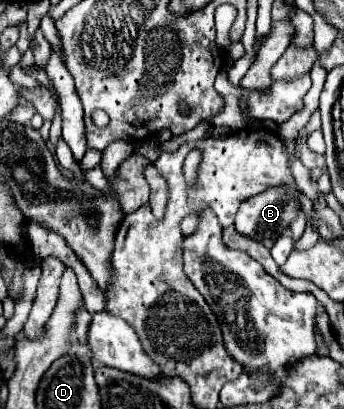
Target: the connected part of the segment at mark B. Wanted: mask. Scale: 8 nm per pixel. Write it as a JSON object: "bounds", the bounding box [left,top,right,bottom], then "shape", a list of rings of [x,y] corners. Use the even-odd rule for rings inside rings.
{"bounds":[235,185,301,249],"shape":[[[277,185],[277,187],[269,187],[263,193],[247,199],[245,203],[241,203],[239,211],[237,211],[237,219],[235,219],[235,227],[239,233],[263,243],[267,249],[273,247],[273,243],[287,233],[291,221],[297,217],[299,211],[299,199],[301,199],[301,191],[295,187],[287,187],[287,185]]]}

